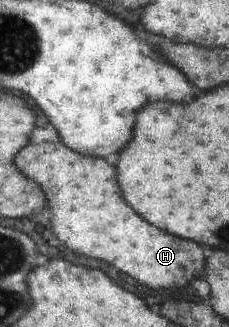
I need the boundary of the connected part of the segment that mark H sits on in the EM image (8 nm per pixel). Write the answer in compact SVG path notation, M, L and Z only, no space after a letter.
M62 141L32 143L18 154L18 168L22 168L22 172L26 172L27 177L36 180L42 188L46 188L48 208L54 214L52 230L56 236L60 236L60 242L64 242L76 254L104 260L112 264L116 270L132 276L136 282L146 284L154 290L156 288L162 288L162 290L184 288L198 276L198 272L200 276L204 276L206 256L204 256L202 246L198 246L196 242L172 236L168 232L162 232L156 226L148 224L142 216L138 216L124 202L120 186L116 182L116 170L104 158L90 158L88 155L82 155L68 148Z

